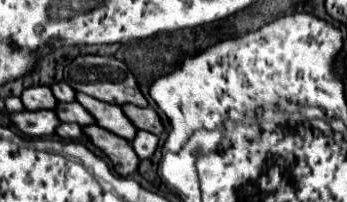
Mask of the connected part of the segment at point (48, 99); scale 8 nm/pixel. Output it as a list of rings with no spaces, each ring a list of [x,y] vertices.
[[[33,86],[33,88],[25,88],[23,94],[21,94],[21,100],[23,100],[23,106],[27,110],[53,110],[57,100],[51,96],[49,92],[49,86]]]

